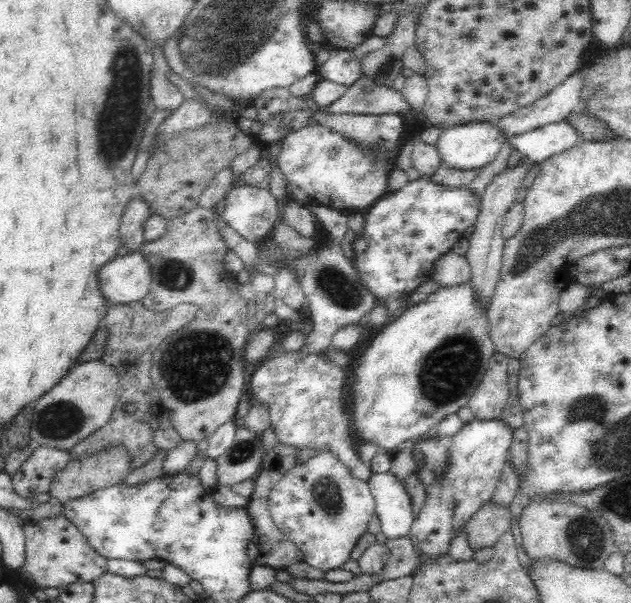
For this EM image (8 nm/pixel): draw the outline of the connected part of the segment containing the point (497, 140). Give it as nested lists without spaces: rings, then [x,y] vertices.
[[[475,120],[464,124],[444,126],[439,135],[439,141],[435,143],[442,162],[447,167],[455,169],[479,169],[495,161],[503,144],[508,141],[505,132],[494,121]]]

